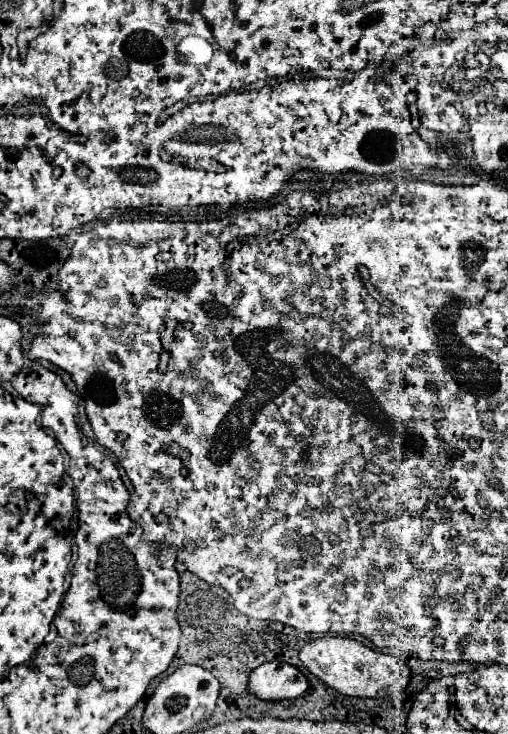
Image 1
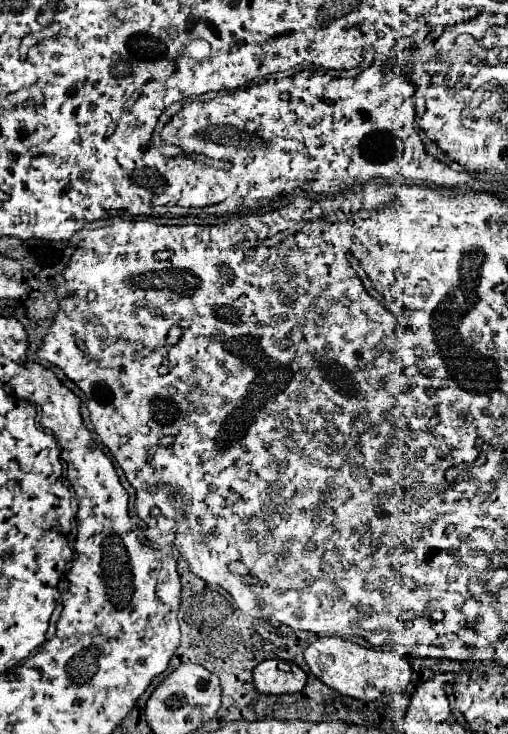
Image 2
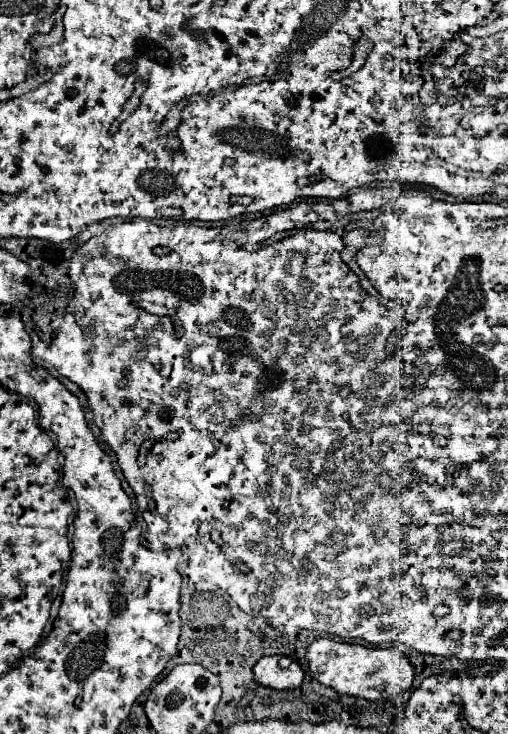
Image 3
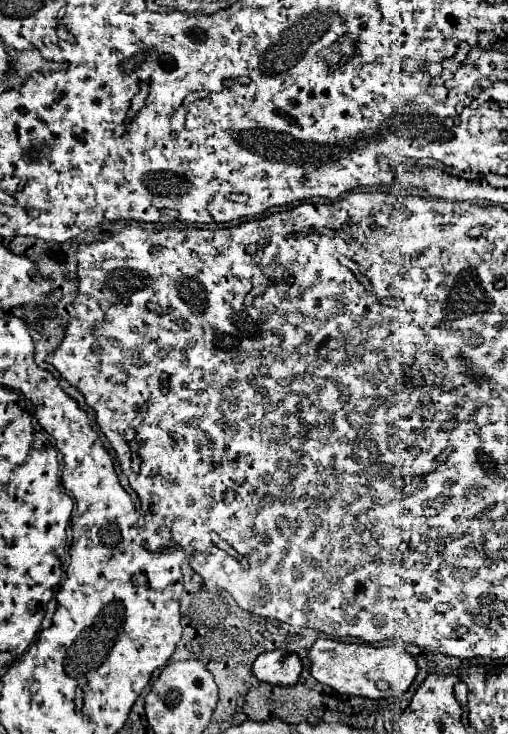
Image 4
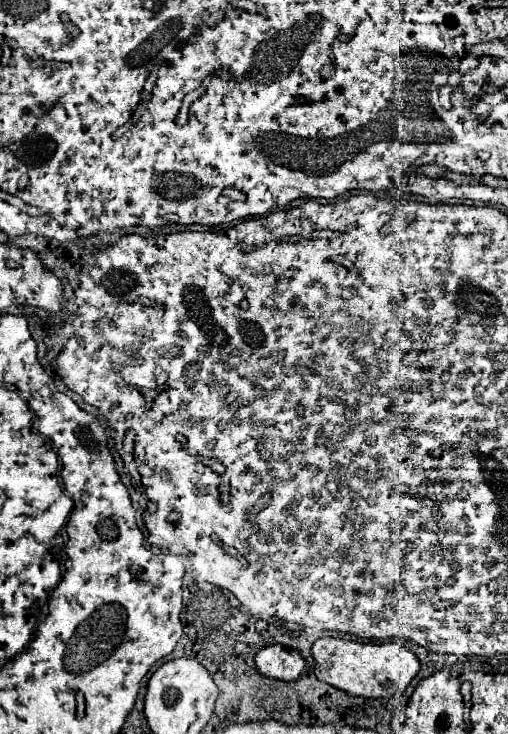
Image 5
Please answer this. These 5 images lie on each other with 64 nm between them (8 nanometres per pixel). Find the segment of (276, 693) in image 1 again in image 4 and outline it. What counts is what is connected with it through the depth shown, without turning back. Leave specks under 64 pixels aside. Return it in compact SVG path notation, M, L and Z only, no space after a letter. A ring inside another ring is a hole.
M284 650L262 652L254 660L254 676L268 684L292 686L298 682L302 672L302 662L298 654L288 654Z

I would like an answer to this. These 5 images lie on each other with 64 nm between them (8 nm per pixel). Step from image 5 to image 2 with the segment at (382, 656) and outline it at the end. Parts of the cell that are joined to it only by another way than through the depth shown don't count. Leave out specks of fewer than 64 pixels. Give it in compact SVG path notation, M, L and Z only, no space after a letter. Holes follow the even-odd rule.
M338 636L318 638L304 650L304 660L310 672L322 680L326 686L334 688L344 696L352 696L358 700L376 700L386 694L404 692L410 684L412 668L404 656L386 650L372 650L350 640L342 640Z

